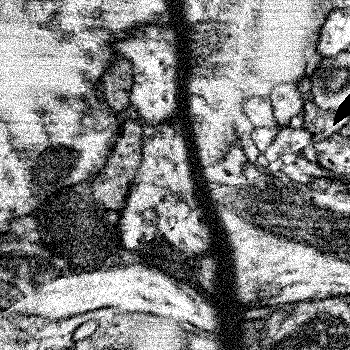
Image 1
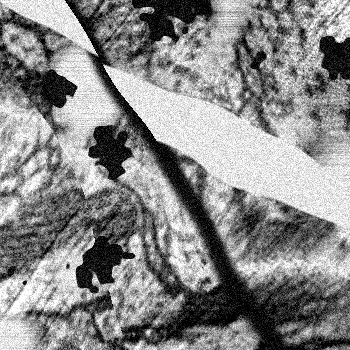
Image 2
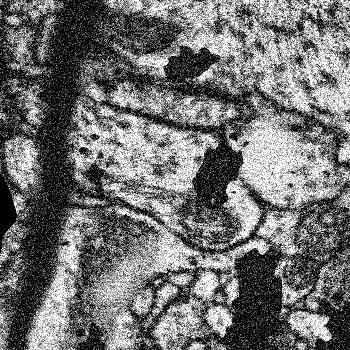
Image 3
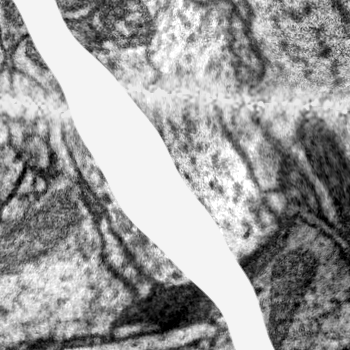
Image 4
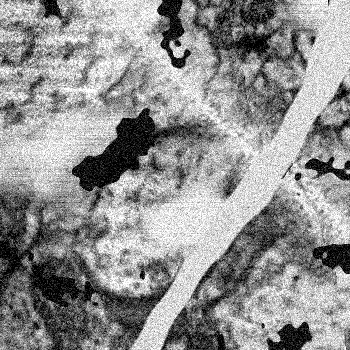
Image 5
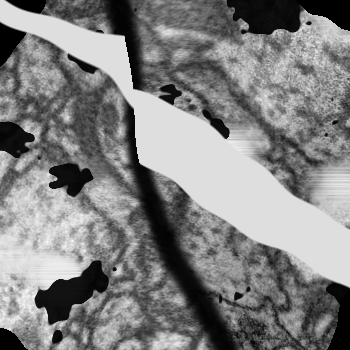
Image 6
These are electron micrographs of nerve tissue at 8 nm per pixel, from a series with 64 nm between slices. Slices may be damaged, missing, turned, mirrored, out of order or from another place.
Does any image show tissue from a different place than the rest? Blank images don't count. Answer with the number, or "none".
none

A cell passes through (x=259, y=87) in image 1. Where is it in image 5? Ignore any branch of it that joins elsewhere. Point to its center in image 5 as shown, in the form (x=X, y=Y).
(x=253, y=63)

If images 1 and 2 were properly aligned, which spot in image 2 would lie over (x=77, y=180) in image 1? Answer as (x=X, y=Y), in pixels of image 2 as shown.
(x=270, y=215)

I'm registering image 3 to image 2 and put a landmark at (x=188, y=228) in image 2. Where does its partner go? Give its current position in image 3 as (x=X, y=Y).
(x=111, y=156)

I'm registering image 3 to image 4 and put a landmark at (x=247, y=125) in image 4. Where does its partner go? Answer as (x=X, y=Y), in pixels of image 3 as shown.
(x=173, y=99)

